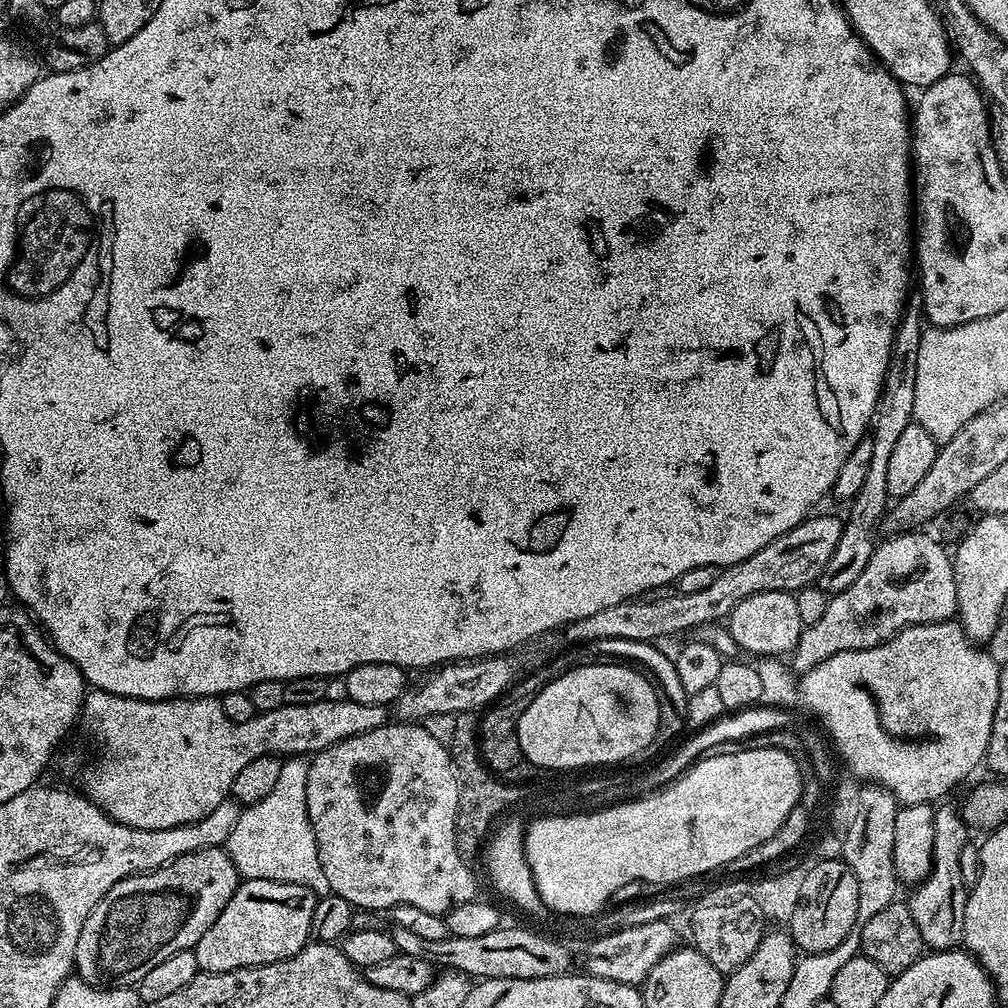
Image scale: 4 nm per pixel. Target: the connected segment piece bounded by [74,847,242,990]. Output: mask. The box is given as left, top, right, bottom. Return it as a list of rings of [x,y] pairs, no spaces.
[[[223,847],[194,850],[190,854],[182,854],[177,860],[172,860],[170,863],[164,864],[160,868],[155,868],[153,872],[137,872],[135,876],[122,878],[122,882],[110,886],[110,890],[106,890],[106,894],[98,902],[98,906],[94,906],[94,910],[90,910],[90,914],[82,926],[82,934],[78,934],[76,958],[74,961],[75,971],[78,973],[80,979],[95,988],[107,990],[109,988],[126,988],[139,985],[140,979],[144,977],[151,968],[158,966],[158,962],[163,962],[166,958],[170,958],[170,954],[178,954],[179,952],[195,949],[197,942],[202,938],[202,934],[206,934],[206,930],[210,930],[210,926],[216,921],[218,914],[222,914],[226,902],[230,902],[230,898],[236,892],[236,889],[240,887],[241,883],[242,877],[240,873],[236,871],[234,862],[228,857],[228,853]]]

